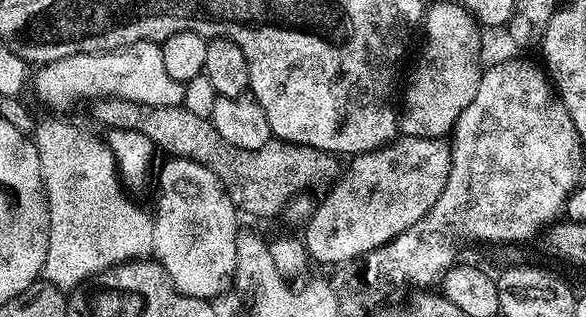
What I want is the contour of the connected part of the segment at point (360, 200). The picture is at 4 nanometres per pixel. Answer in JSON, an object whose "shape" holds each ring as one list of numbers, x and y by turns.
{"shape":[[401,134,387,147,376,151,368,151,364,155,355,156,352,163,336,182,331,184,328,196,307,216,308,228,304,231,304,247,308,255,316,263,348,263,351,259,359,260,374,249,392,242,406,229,418,225,430,209,434,209,434,201,438,200,446,185,447,175,451,169,449,158,412,159,413,136]]}

